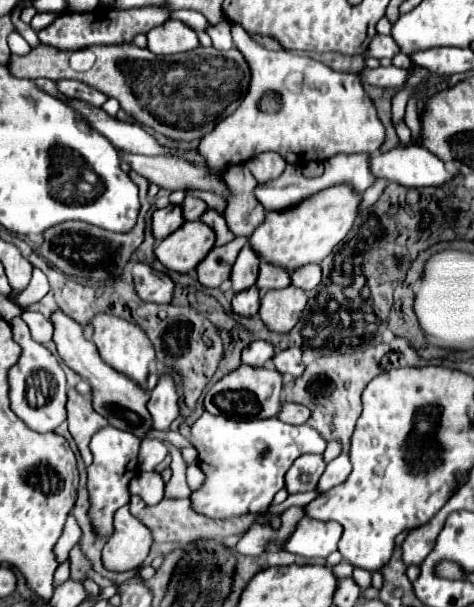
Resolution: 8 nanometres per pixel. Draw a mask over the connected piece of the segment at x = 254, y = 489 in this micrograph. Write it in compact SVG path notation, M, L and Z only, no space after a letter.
M203 412L191 426L189 436L197 450L199 468L205 474L201 488L189 494L191 508L213 520L239 518L247 514L263 514L273 496L283 488L283 476L301 454L323 454L325 442L307 426L291 426L277 418L263 418L251 422L235 422L225 416Z

